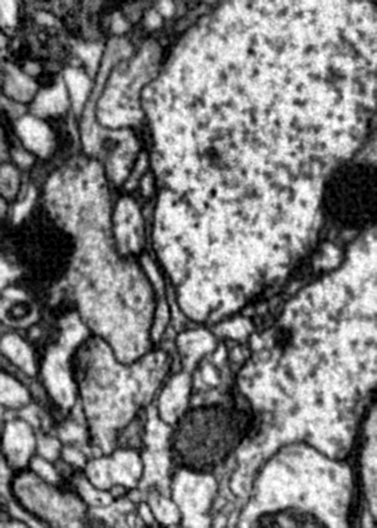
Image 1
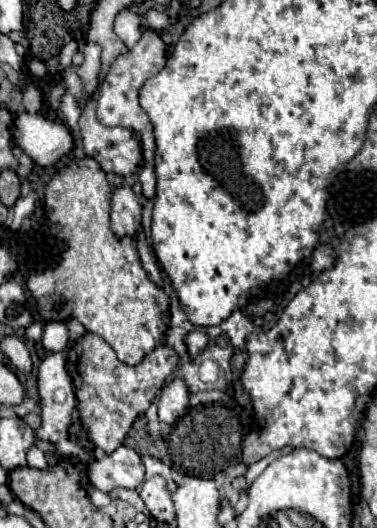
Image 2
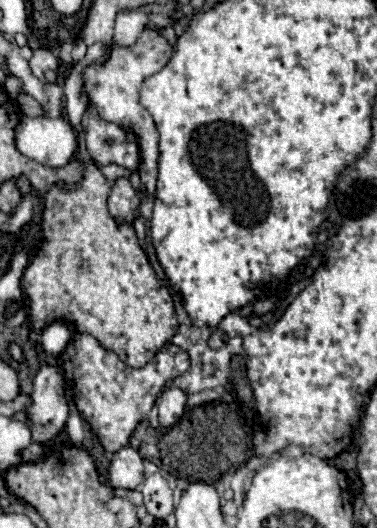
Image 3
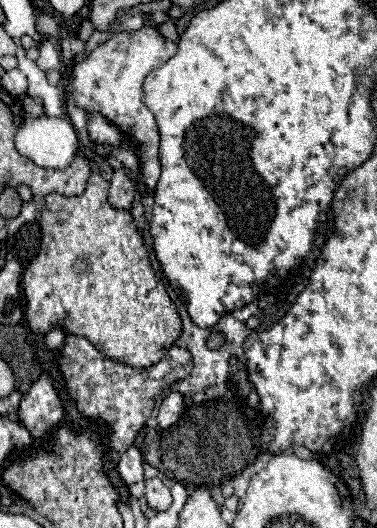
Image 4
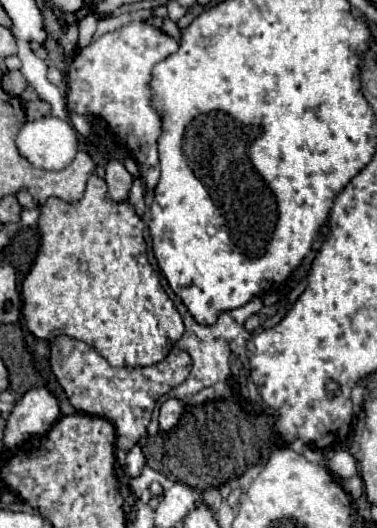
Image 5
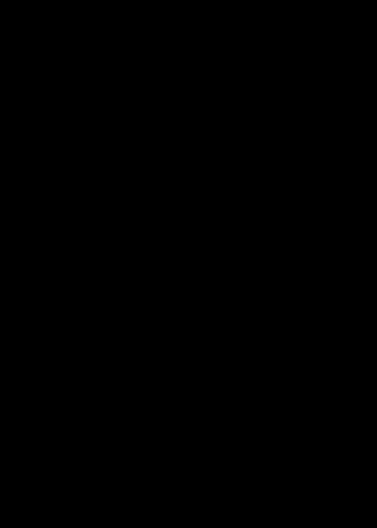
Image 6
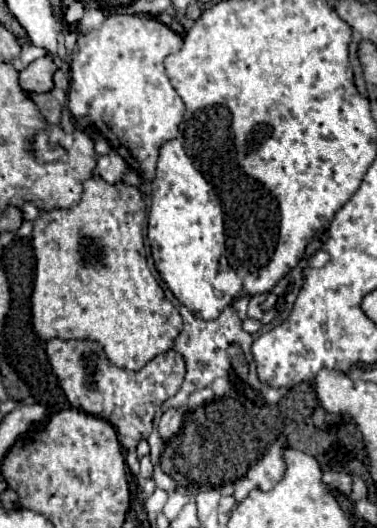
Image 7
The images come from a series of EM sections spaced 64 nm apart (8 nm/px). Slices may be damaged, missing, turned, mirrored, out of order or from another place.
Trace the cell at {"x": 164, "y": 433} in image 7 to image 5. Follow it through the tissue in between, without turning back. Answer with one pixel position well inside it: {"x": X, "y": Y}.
{"x": 171, "y": 412}

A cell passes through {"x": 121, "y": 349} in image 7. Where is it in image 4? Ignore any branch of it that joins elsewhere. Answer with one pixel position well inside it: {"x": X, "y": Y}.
{"x": 93, "y": 277}

